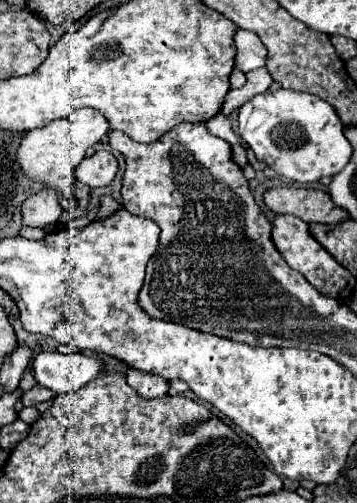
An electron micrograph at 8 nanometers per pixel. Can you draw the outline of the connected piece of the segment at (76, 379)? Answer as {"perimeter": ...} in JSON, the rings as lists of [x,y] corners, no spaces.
{"perimeter":[[[43,352],[33,360],[33,374],[37,382],[55,394],[75,392],[103,372],[105,362],[101,356],[85,356],[81,352]]]}

